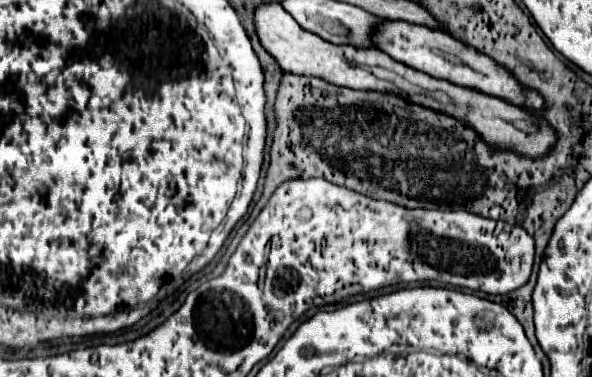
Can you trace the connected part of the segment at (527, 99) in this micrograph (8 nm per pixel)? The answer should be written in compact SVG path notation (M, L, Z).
M385 21L377 29L373 41L381 51L391 55L395 61L407 63L409 67L423 71L431 77L477 89L481 93L487 93L487 95L499 97L507 103L513 103L517 107L527 107L527 109L535 109L535 111L545 109L545 99L539 91L535 91L531 87L523 87L507 67L501 67L489 55L475 51L475 47L469 47L467 43L461 43L459 39L453 39L451 35L447 35L443 31L431 31L427 27L419 27L419 25L411 25L411 23L403 23L403 21Z

